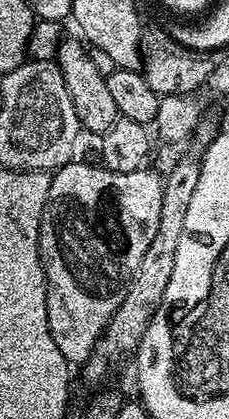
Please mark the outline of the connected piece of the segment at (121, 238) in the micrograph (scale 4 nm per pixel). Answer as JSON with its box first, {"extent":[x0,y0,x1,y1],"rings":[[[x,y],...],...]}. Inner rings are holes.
{"extent":[39,162,163,366],"rings":[[[72,162],[54,169],[39,223],[39,260],[47,279],[49,334],[53,334],[57,350],[61,350],[71,366],[82,366],[91,357],[95,343],[103,337],[117,306],[121,306],[129,282],[141,266],[149,242],[153,242],[153,234],[157,234],[157,222],[161,222],[163,176],[160,173],[140,170],[117,174],[95,164]]]}

